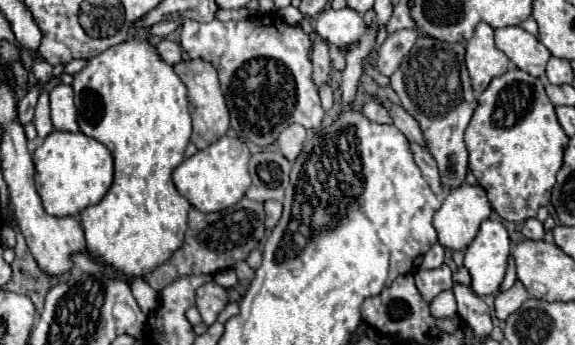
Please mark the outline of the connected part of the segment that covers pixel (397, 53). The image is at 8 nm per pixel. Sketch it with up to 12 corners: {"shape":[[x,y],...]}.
{"shape":[[416,29],[388,35],[378,49],[380,73],[392,77],[418,39]]}

